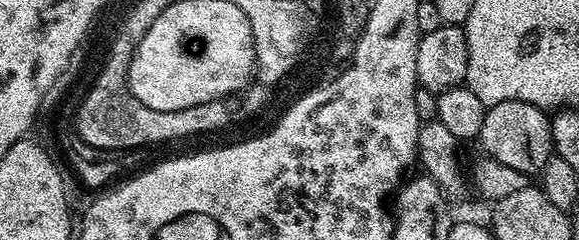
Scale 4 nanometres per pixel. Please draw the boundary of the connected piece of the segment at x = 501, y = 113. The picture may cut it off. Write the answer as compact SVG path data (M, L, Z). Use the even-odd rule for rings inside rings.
M497 103L488 108L477 141L478 144L483 144L482 152L497 159L497 163L505 163L505 167L513 167L513 171L539 175L542 174L547 160L553 156L551 117L544 110L529 103Z

